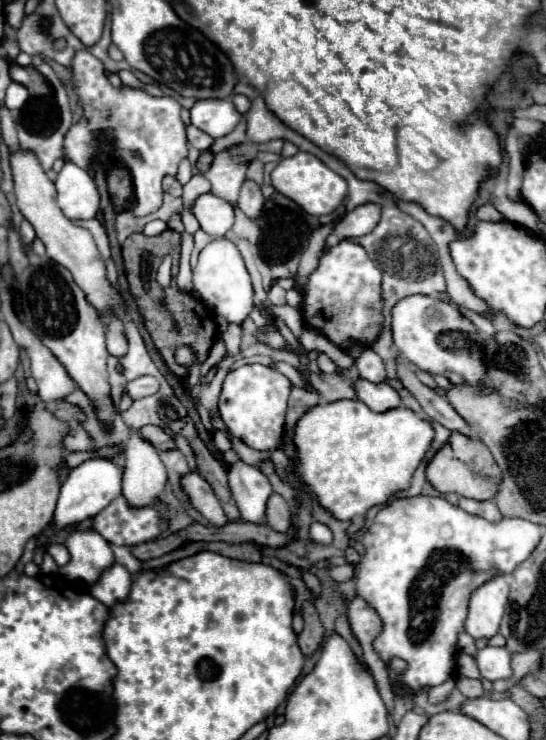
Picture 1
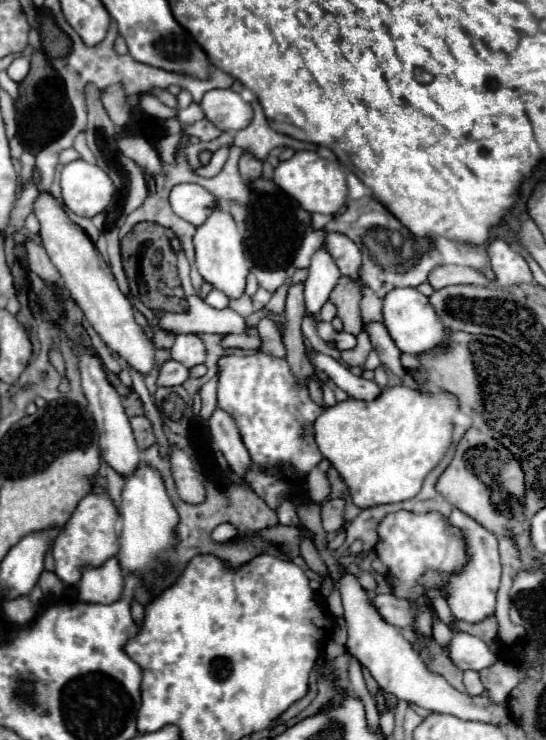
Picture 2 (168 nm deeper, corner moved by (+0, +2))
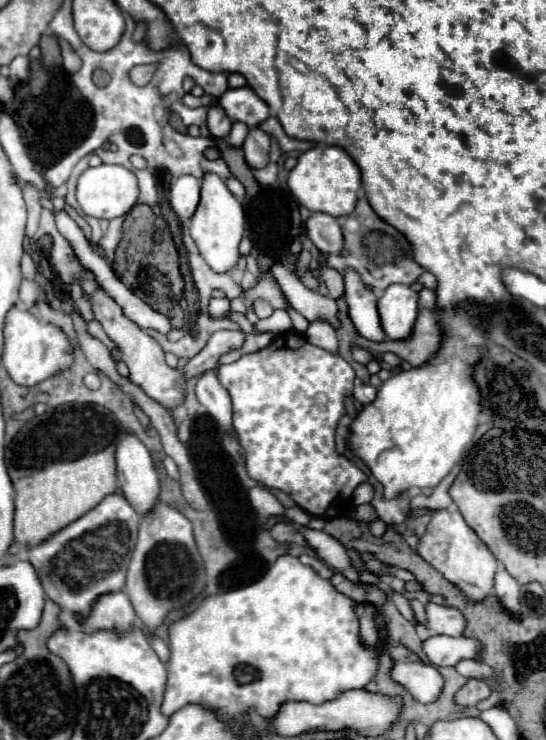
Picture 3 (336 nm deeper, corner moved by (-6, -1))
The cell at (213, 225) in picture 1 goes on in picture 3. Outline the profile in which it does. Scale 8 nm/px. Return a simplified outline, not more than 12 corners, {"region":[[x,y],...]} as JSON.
{"region":[[190,175],[174,179],[170,205],[188,221],[200,201],[200,181]]}

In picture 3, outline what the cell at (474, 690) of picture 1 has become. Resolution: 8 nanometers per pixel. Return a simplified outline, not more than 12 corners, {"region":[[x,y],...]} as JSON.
{"region":[[468,679],[454,695],[462,707],[474,707],[490,695],[490,687],[480,679]]}

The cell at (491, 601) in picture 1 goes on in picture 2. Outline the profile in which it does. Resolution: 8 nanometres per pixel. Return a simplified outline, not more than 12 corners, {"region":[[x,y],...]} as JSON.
{"region":[[460,510],[470,562],[448,582],[458,620],[476,624],[496,610],[498,536]]}

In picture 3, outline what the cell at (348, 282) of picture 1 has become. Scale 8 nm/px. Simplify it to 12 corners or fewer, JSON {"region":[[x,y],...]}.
{"region":[[312,213],[306,235],[320,253],[340,253],[344,237],[332,215]]}

